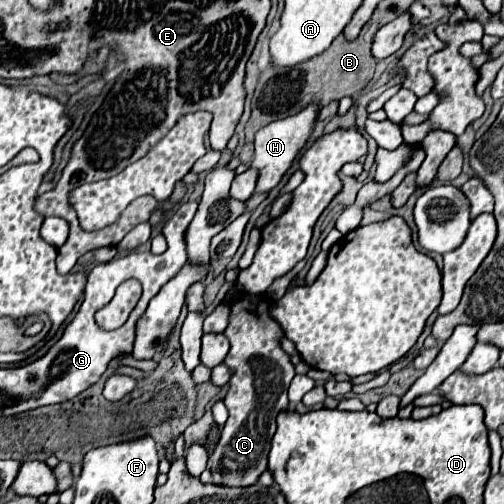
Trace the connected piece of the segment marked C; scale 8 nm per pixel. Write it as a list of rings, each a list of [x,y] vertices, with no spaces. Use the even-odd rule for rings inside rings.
[[[241,294],[241,298],[231,304],[229,326],[223,332],[231,342],[231,350],[223,360],[233,372],[229,392],[225,396],[229,420],[221,430],[217,450],[209,456],[213,482],[217,484],[251,486],[257,482],[259,474],[267,470],[267,454],[275,434],[275,418],[289,406],[287,388],[295,376],[295,370],[291,356],[281,348],[285,332],[279,322],[269,316],[271,304],[273,302],[263,294]]]

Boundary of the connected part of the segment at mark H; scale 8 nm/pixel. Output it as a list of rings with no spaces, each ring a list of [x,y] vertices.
[[[309,106],[309,108],[301,110],[299,114],[293,114],[293,116],[283,118],[283,120],[275,120],[257,132],[255,154],[253,154],[253,162],[251,162],[251,168],[255,168],[259,172],[255,194],[269,192],[279,184],[281,176],[287,172],[291,162],[297,158],[297,154],[303,150],[303,146],[313,130],[315,118],[317,118],[317,106]]]

